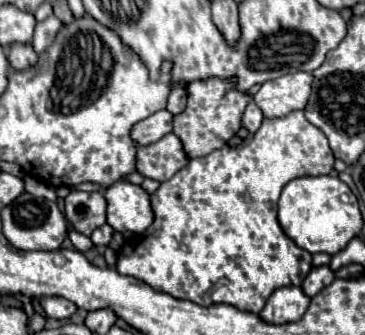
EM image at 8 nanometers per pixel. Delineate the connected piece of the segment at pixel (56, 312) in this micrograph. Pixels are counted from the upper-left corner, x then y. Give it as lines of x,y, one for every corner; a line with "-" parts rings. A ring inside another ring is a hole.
39,299
45,307
45,313
47,317
53,317
53,319
69,319
77,307
73,307
73,303
69,303
67,299

